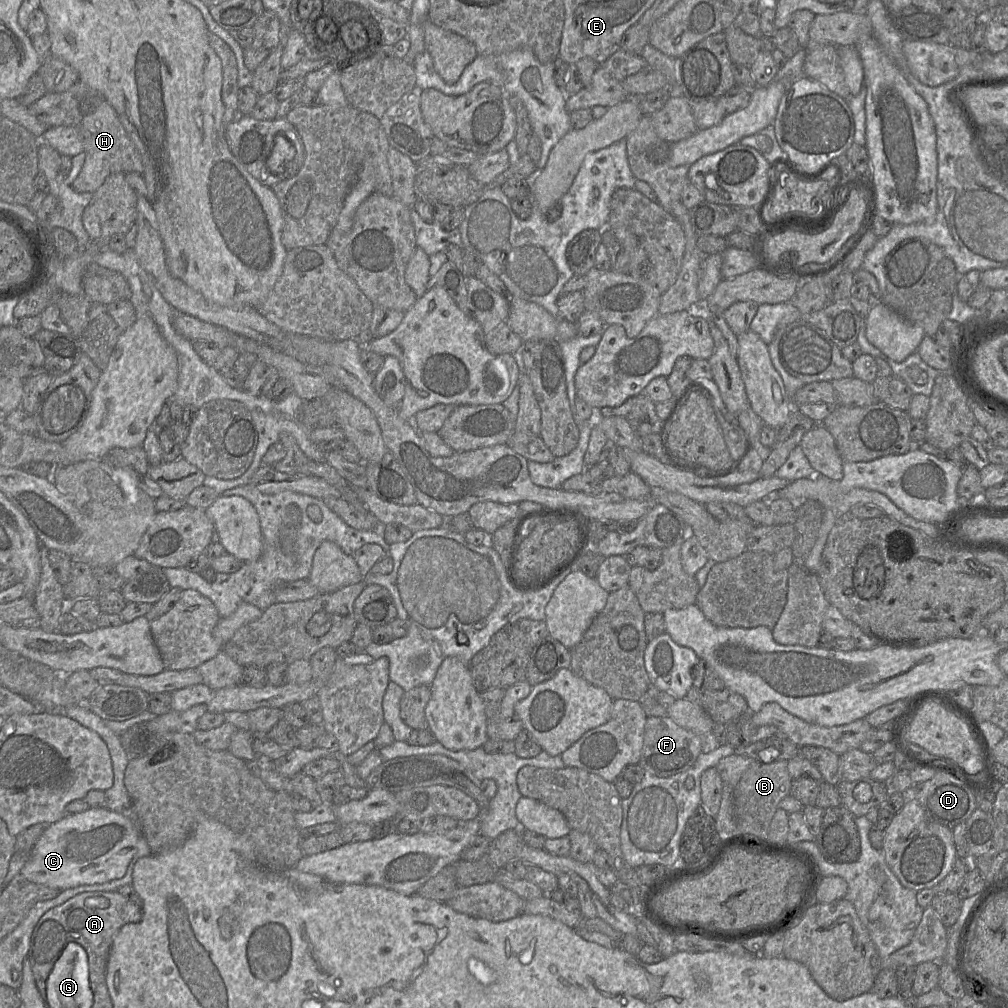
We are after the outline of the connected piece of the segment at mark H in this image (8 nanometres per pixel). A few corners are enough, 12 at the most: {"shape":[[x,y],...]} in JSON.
{"shape":[[77,81],[28,108],[48,128],[78,129],[86,158],[73,182],[94,193],[141,155],[101,94]]}

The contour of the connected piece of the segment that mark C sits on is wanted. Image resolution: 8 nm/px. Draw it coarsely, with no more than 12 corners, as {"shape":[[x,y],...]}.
{"shape":[[106,808],[50,824],[20,871],[66,890],[122,878],[140,828]]}

